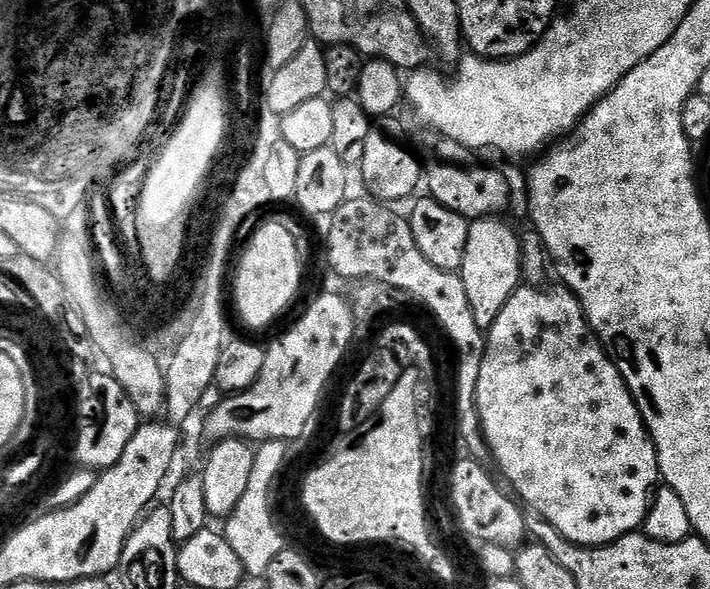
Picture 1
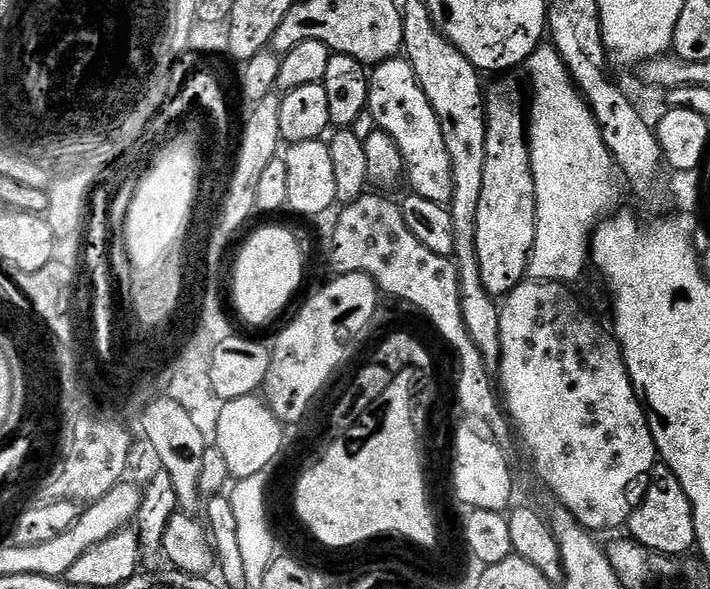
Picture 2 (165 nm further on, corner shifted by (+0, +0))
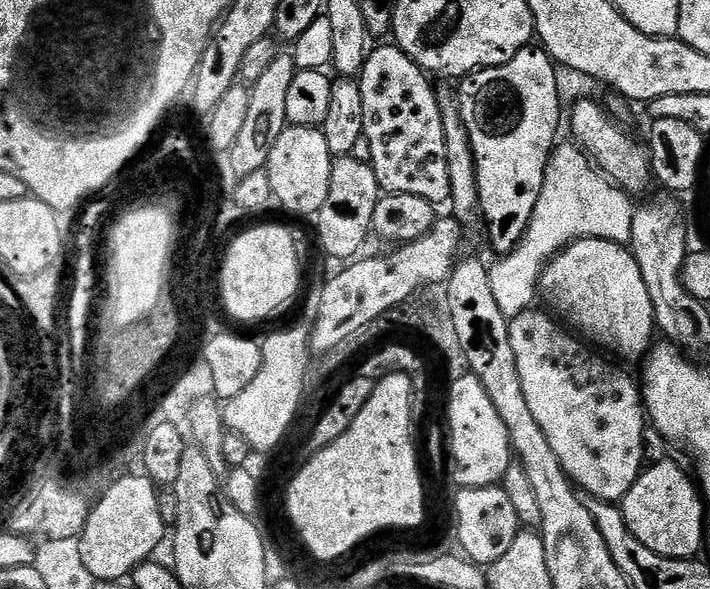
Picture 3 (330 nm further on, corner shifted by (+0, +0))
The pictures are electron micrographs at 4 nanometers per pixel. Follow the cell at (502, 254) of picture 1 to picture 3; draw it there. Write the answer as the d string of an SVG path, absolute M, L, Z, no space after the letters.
M529 46L523 48L518 54L514 54L514 58L510 58L510 62L506 62L502 66L494 66L493 68L481 68L479 72L471 73L463 81L464 84L460 88L460 96L458 95L458 103L460 113L464 119L466 130L470 134L470 142L472 149L476 155L476 173L478 174L478 194L480 195L480 212L482 220L488 223L488 240L492 243L492 248L496 254L513 252L518 246L518 242L526 234L526 230L532 221L534 214L534 206L538 206L538 198L542 194L542 186L544 185L544 175L548 169L548 159L552 156L554 149L557 147L556 131L560 128L560 80L556 77L558 73L557 65L551 56L540 46Z

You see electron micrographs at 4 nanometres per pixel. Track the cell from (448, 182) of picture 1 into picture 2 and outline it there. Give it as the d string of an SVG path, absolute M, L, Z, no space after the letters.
M406 58L383 60L371 69L366 110L373 115L375 127L389 135L401 151L409 189L430 202L451 205L452 171L446 142L442 142L442 126L438 126L438 114L434 114L434 106L430 106L430 98L426 98L426 90L417 82Z

